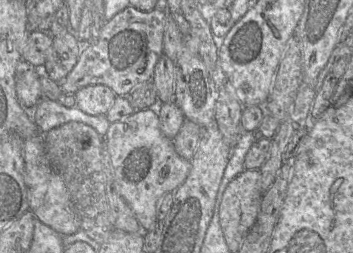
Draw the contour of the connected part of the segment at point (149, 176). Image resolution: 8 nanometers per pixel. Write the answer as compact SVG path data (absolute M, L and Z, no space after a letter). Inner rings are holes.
M151 109L137 110L130 116L110 123L103 137L117 183L117 192L130 206L146 231L155 230L156 204L165 193L175 191L187 178L190 160L180 157L160 129L159 116Z

